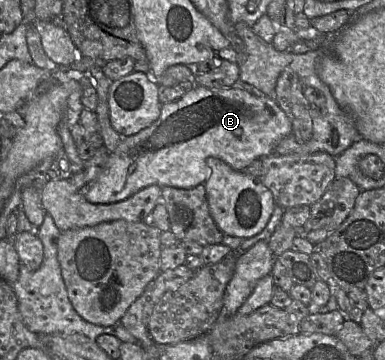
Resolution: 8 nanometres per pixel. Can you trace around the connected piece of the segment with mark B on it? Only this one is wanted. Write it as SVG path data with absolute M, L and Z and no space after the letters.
M195 86L179 100L162 104L159 118L149 127L122 137L116 149L109 153L104 170L84 196L94 204L109 204L125 200L150 185L193 188L204 184L208 178L207 158L220 159L232 169L244 171L255 159L272 154L277 143L291 133L292 124L274 99L255 96L241 87L210 89Z

